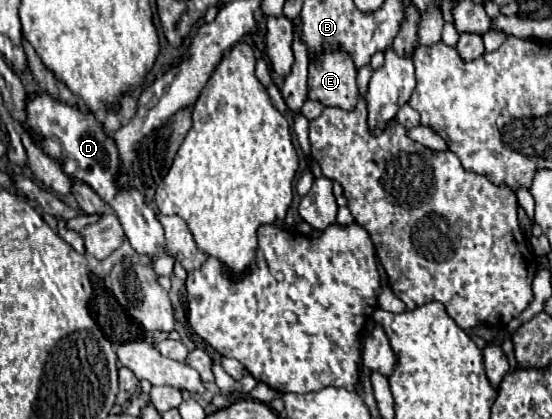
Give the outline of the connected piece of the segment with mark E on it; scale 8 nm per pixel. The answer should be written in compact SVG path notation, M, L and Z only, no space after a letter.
M324 53L316 65L310 63L308 97L346 111L354 109L360 93L352 59L346 53Z

